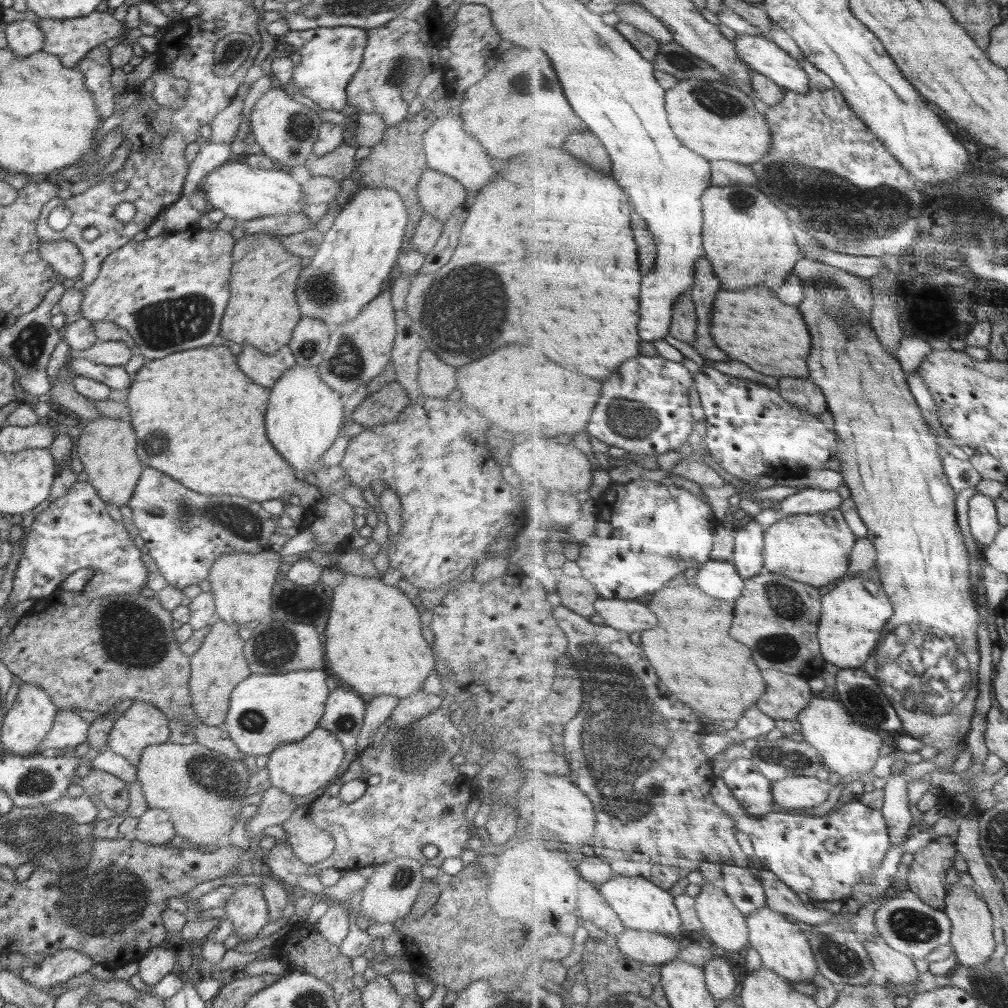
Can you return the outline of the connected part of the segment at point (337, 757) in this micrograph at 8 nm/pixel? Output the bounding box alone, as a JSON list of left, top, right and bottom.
[266,727,345,797]

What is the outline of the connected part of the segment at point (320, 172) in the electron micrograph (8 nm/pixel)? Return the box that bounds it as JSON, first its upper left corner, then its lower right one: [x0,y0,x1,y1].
[305,144,357,182]

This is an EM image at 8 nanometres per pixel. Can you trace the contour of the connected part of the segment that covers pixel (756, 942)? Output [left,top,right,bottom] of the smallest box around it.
[747,906,820,982]

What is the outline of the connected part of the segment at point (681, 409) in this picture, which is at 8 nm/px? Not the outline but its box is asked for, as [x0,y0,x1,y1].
[588,354,697,458]

